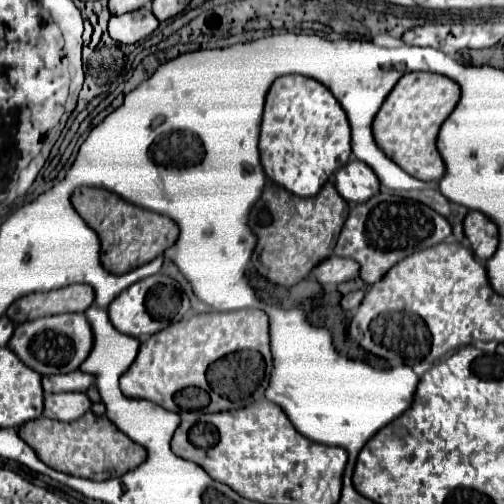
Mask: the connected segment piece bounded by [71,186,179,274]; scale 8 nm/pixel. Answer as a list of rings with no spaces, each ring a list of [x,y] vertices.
[[[81,186],[73,192],[71,204],[87,226],[97,232],[101,240],[101,264],[111,274],[125,274],[151,262],[173,246],[179,236],[179,228],[171,218],[129,204],[121,196],[103,188]]]

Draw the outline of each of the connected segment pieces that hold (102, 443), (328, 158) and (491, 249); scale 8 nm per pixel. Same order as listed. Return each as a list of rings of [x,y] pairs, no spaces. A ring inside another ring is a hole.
[[[93,412],[83,414],[75,422],[59,422],[41,416],[37,420],[19,426],[17,434],[35,450],[39,460],[43,460],[45,464],[63,474],[79,478],[91,478],[91,480],[117,478],[137,468],[147,458],[145,448],[133,444],[123,432],[117,430],[115,424],[111,424],[109,418],[95,416]]]
[[[307,76],[277,78],[265,98],[259,136],[261,166],[267,178],[291,194],[309,198],[333,176],[351,156],[351,130],[347,116],[335,96],[317,80]]]
[[[469,212],[463,220],[463,230],[467,240],[471,242],[471,250],[477,260],[485,262],[495,254],[499,234],[497,226],[487,216],[483,216],[481,212]]]

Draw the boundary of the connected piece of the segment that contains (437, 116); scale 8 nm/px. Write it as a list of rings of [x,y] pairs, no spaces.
[[[411,72],[405,74],[391,94],[385,98],[383,106],[373,120],[373,136],[377,146],[391,158],[399,168],[419,180],[441,180],[445,174],[445,164],[437,152],[435,140],[441,124],[453,112],[459,102],[459,86],[441,74],[431,72]]]

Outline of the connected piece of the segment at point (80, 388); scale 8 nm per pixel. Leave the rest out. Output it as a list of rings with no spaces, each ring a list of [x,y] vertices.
[[[75,370],[61,376],[43,376],[41,384],[45,392],[85,392],[93,384],[93,376]]]

